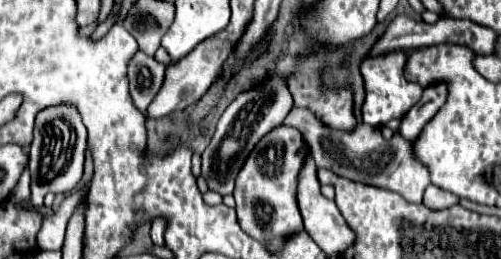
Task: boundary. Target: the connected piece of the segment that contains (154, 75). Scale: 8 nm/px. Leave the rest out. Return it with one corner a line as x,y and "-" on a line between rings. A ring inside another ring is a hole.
137,51
135,57
131,57
127,71
129,71
131,99
133,99
135,107
141,113
145,113
147,105
157,95
157,91
163,83
165,65
159,63
155,57
145,55
143,51

